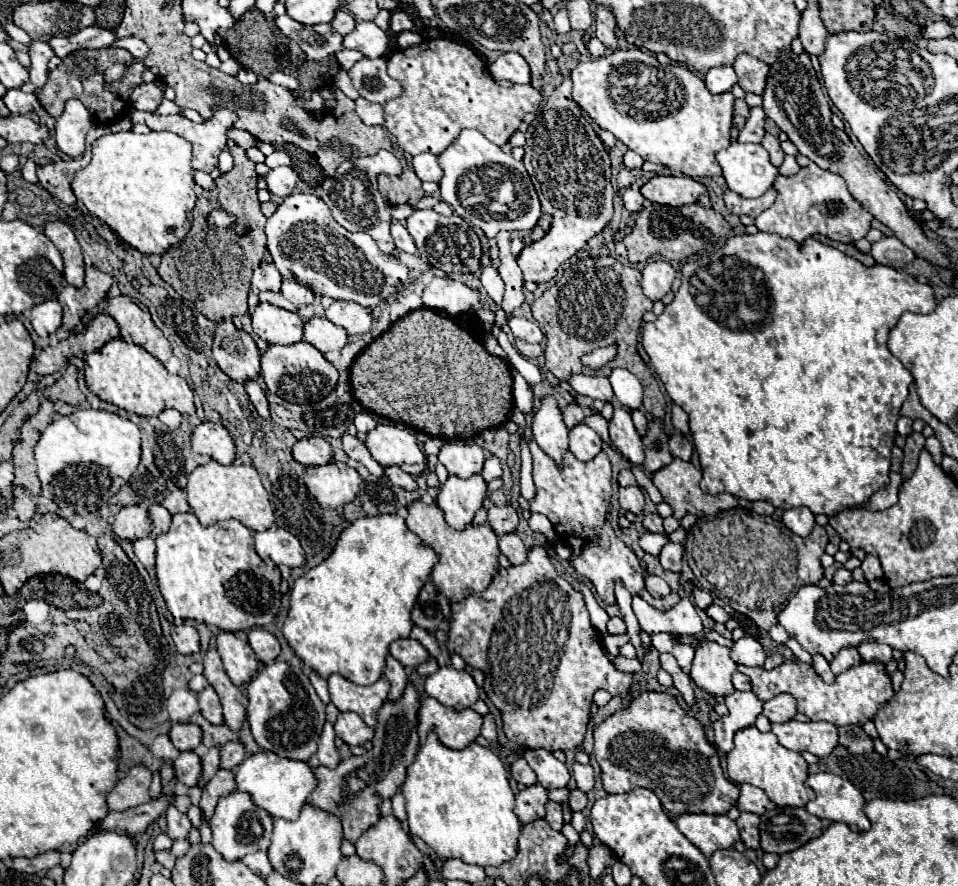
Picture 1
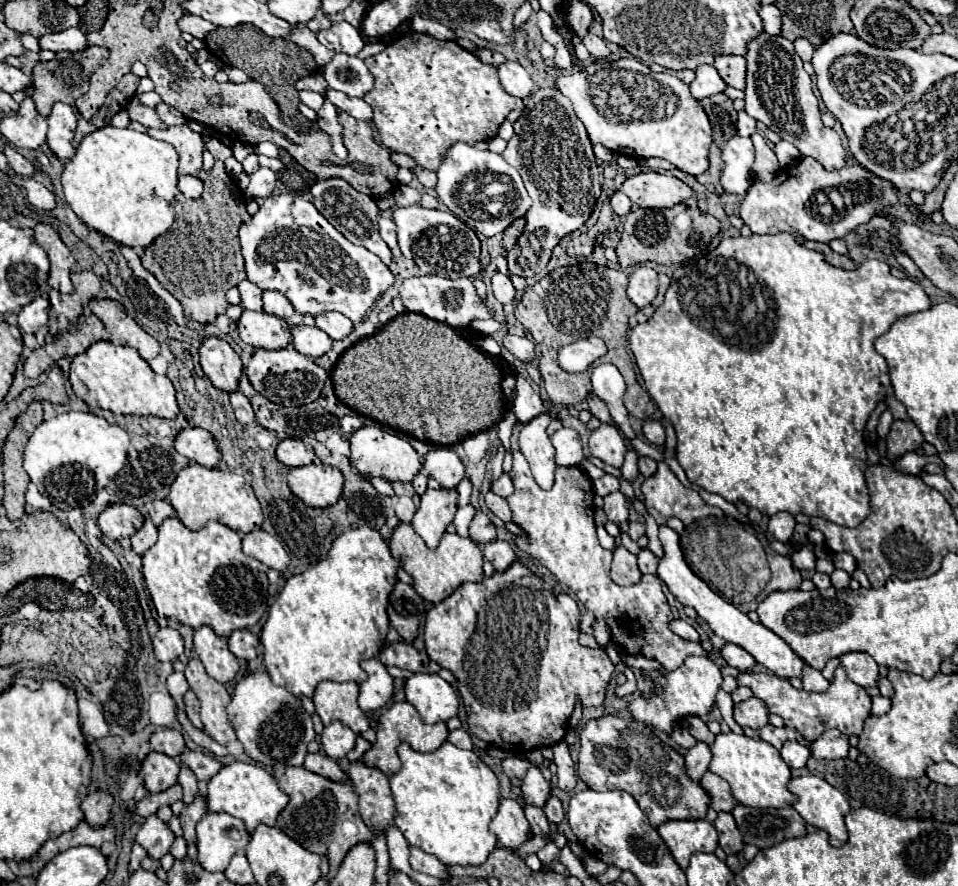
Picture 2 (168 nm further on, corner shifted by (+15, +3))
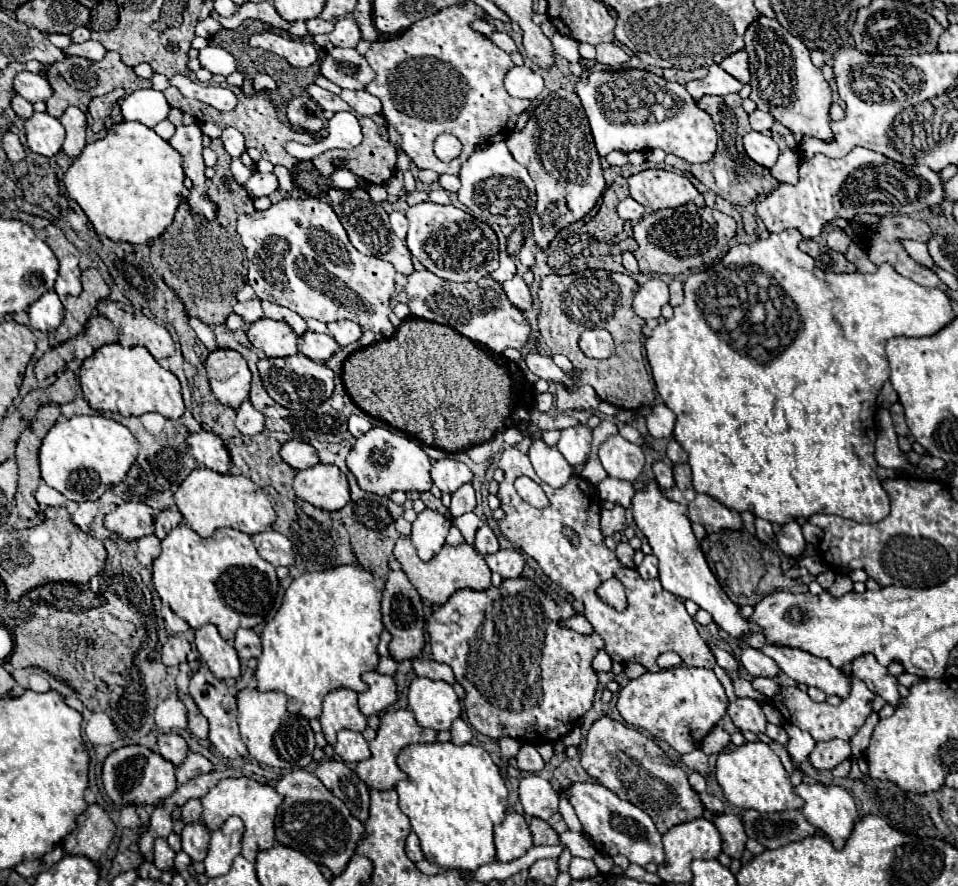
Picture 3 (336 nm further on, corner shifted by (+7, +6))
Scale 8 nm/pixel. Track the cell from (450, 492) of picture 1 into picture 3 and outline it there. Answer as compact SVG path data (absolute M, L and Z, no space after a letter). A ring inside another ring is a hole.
M427 508L421 514L417 514L409 538L417 550L417 556L423 562L429 562L443 548L447 532L449 532L449 520Z

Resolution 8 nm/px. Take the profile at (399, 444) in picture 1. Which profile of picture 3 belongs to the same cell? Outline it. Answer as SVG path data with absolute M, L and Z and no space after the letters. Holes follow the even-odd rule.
M371 428L367 434L357 438L355 446L351 448L351 452L347 456L347 468L355 476L361 490L377 494L377 496L391 496L397 490L401 490L401 492L427 492L433 486L433 480L429 474L431 462L429 462L427 454L421 450L421 446L417 442L413 442L405 432L401 432L397 428Z

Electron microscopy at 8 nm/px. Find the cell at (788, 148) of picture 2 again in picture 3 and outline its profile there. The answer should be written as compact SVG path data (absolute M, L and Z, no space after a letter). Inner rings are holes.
M789 148L785 152L781 152L777 164L771 168L771 174L775 180L785 182L785 184L797 184L799 176L797 176L797 166L799 166L799 154L791 152Z

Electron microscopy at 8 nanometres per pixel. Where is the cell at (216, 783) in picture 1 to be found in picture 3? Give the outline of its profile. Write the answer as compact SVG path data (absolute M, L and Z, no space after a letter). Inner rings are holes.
M197 822L197 824L187 824L181 832L181 844L183 844L183 852L189 854L189 858L193 862L203 862L207 848L209 848L209 830L205 828L205 824Z

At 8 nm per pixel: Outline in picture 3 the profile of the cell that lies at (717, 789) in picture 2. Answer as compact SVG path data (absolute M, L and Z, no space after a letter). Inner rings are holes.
M693 750L693 752L689 752L689 754L683 754L683 756L681 756L681 762L683 762L685 766L689 766L691 770L699 772L701 776L707 776L707 756L705 756L705 752Z

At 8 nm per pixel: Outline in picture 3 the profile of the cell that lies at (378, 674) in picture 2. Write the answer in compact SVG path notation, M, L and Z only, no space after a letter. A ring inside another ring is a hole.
M367 672L363 682L369 686L363 694L359 694L359 710L363 716L373 716L393 706L397 700L397 686L391 676L383 676L377 672Z

